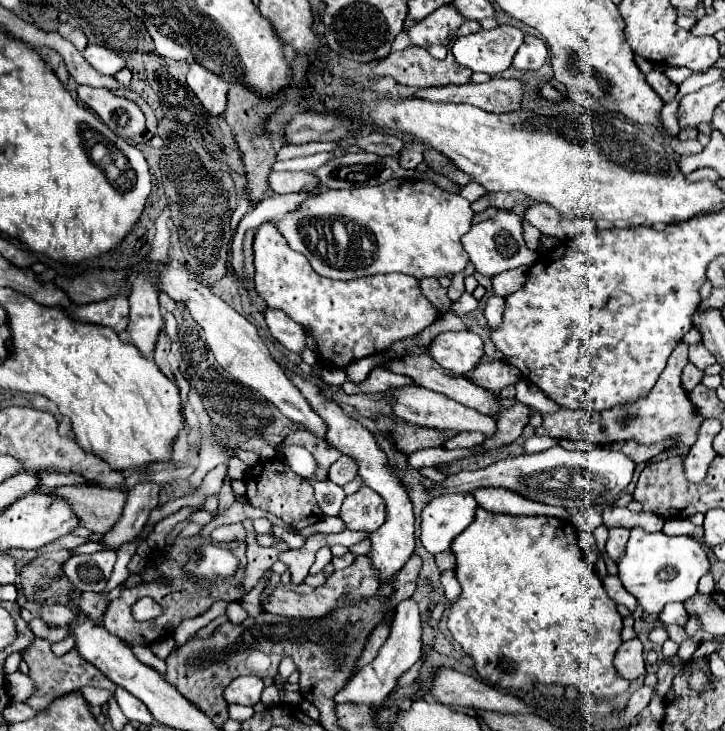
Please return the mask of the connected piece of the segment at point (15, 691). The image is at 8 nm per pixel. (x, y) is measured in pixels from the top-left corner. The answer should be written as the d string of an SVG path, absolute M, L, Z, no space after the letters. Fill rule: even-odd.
M20 671L6 675L6 685L8 685L8 693L14 701L24 701L32 695L34 685L30 683L30 679L26 675L22 675Z

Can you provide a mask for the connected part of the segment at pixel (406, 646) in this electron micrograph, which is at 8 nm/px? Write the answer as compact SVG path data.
M404 599L396 607L390 637L380 647L378 657L370 665L366 665L364 669L360 669L358 675L354 675L348 681L348 685L336 695L336 703L344 703L344 701L382 703L388 697L388 693L396 687L398 677L404 671L408 671L420 659L420 655L422 655L422 617L420 617L420 609L418 609L418 603L414 603L412 599Z

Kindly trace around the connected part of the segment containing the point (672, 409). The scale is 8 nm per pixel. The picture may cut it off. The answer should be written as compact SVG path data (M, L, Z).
M680 343L676 351L670 355L666 369L662 371L660 379L656 381L656 387L640 399L640 403L630 403L626 407L612 407L608 411L572 411L572 409L560 409L552 415L542 415L544 423L536 429L536 435L548 435L554 439L572 439L572 441L588 441L596 445L610 445L618 441L640 441L644 445L658 443L662 439L678 435L678 449L686 451L696 441L696 431L700 427L700 415L694 413L694 407L688 399L688 393L680 385L680 373L684 365L688 363L688 345Z

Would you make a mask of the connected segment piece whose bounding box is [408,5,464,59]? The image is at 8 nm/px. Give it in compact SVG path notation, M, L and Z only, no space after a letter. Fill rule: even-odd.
M442 5L428 17L414 23L408 29L408 37L412 45L428 49L436 59L444 59L448 43L454 39L460 23L464 23L464 19L456 13L456 9L452 9L450 5Z

